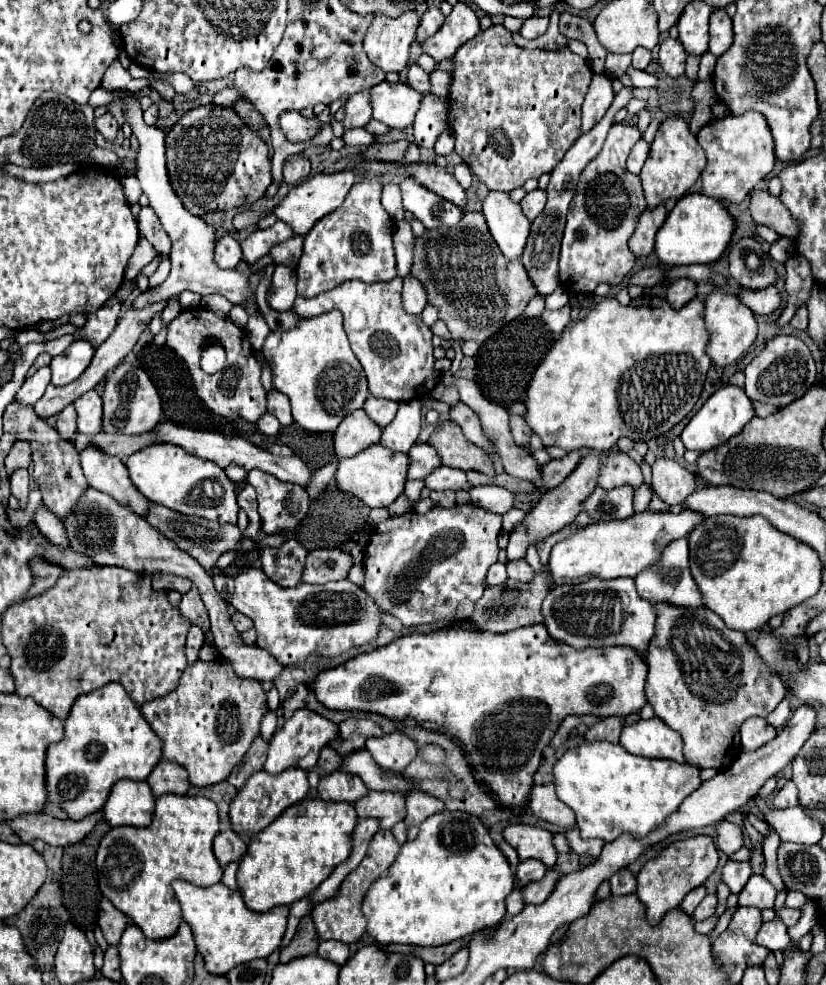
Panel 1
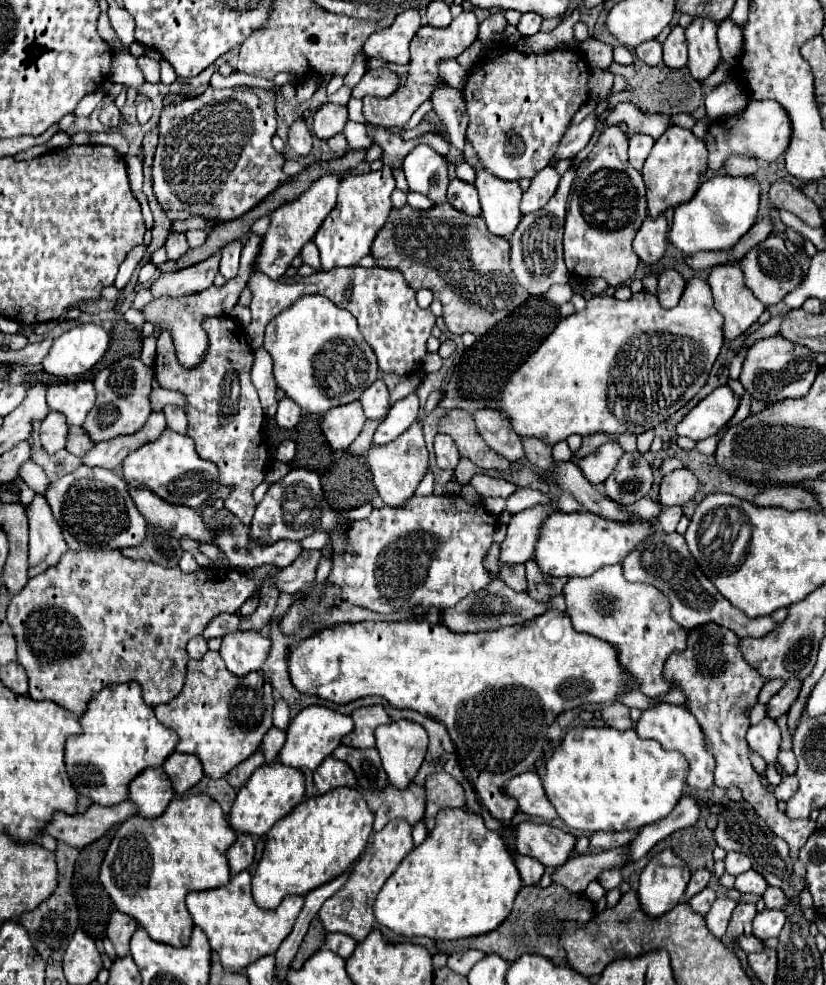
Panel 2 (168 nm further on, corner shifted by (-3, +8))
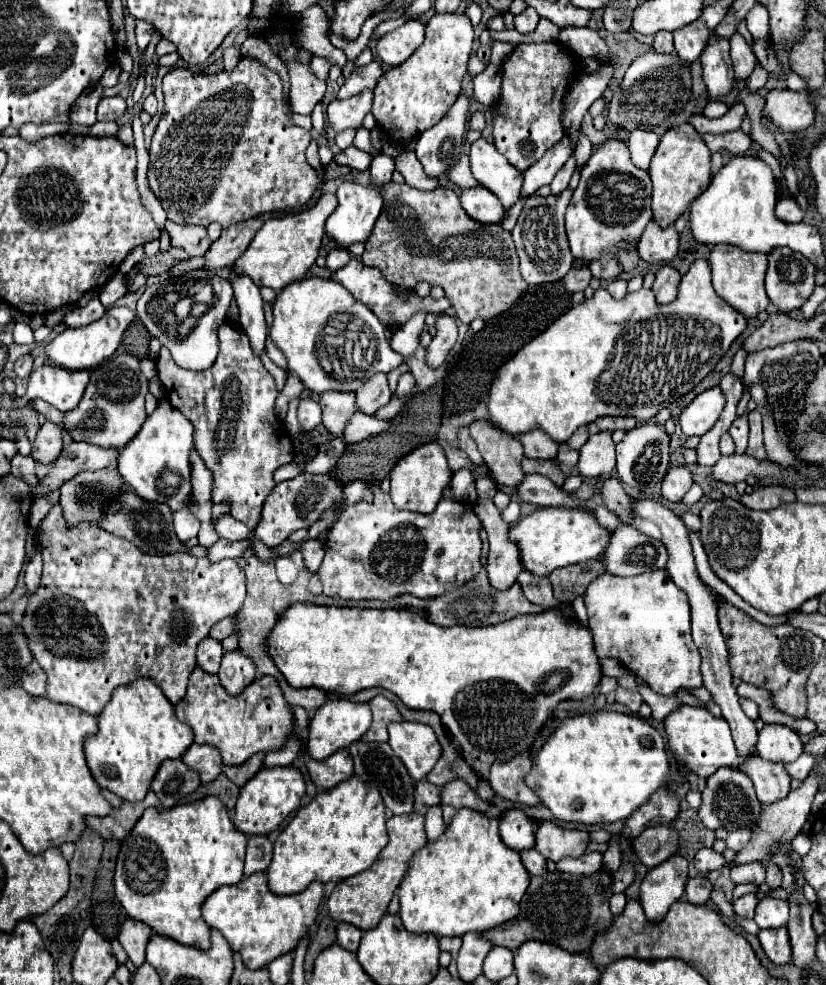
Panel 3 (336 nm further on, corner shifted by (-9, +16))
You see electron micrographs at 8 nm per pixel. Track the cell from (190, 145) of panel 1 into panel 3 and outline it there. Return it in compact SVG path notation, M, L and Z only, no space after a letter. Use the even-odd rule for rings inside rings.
M244 58L238 62L238 66L232 72L218 72L212 76L202 76L196 74L188 68L172 68L164 80L162 80L162 90L164 90L164 112L160 116L158 128L154 132L152 138L152 146L150 146L150 166L148 166L148 184L154 190L156 198L160 198L166 214L170 220L178 222L178 224L200 224L200 226L208 226L214 220L220 220L222 228L228 228L232 224L238 224L242 220L254 218L260 212L272 212L272 210L288 210L288 208L302 208L316 192L318 188L318 170L312 168L306 158L304 158L304 150L310 144L310 132L304 128L294 126L282 108L282 82L280 76L274 70L268 70L266 66L262 66L260 62L252 60L252 58Z

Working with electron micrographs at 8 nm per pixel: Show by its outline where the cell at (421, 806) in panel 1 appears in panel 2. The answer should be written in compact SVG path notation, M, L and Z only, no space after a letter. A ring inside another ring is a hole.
M432 774L426 780L426 794L428 794L428 802L426 802L424 822L428 828L434 828L434 818L438 810L446 810L446 808L466 810L464 790L458 784L458 780L454 780L450 774Z

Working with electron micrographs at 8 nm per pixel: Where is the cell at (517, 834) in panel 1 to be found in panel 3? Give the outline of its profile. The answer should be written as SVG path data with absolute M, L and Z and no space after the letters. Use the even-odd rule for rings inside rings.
M540 822L536 830L536 850L552 862L560 862L564 856L582 856L588 846L588 832L562 830L554 822Z

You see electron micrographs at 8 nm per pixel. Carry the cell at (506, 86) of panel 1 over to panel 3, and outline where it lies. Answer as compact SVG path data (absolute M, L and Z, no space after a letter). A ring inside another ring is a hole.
M544 42L544 44L518 44L514 52L502 64L502 90L496 106L492 106L492 136L496 150L508 158L508 162L524 172L534 166L542 154L552 148L562 136L562 112L564 112L564 96L572 82L578 78L582 62L562 48L558 42Z

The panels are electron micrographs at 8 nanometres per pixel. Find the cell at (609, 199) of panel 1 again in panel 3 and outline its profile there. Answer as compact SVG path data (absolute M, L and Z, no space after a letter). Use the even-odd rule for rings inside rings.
M610 138L600 144L590 160L580 168L580 184L572 194L566 210L566 234L574 258L598 260L610 248L616 248L618 264L624 272L636 268L638 240L644 226L652 220L652 182L648 172L636 168L630 160L628 144L618 138Z

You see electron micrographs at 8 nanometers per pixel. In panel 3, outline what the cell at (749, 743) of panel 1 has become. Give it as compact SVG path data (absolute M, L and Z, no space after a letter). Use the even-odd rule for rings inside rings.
M766 724L758 732L756 750L764 760L788 764L802 754L802 742L792 728L784 724Z

